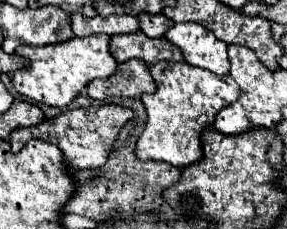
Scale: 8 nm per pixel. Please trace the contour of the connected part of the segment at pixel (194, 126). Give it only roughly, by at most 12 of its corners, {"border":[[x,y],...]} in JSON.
{"border":[[186,61],[150,65],[142,161],[182,169],[200,133],[240,97],[230,75]]}

